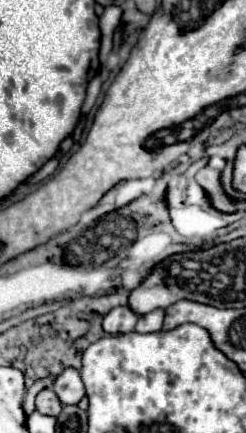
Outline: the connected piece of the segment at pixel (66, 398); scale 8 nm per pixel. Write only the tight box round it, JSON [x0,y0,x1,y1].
[50,368,84,404]

